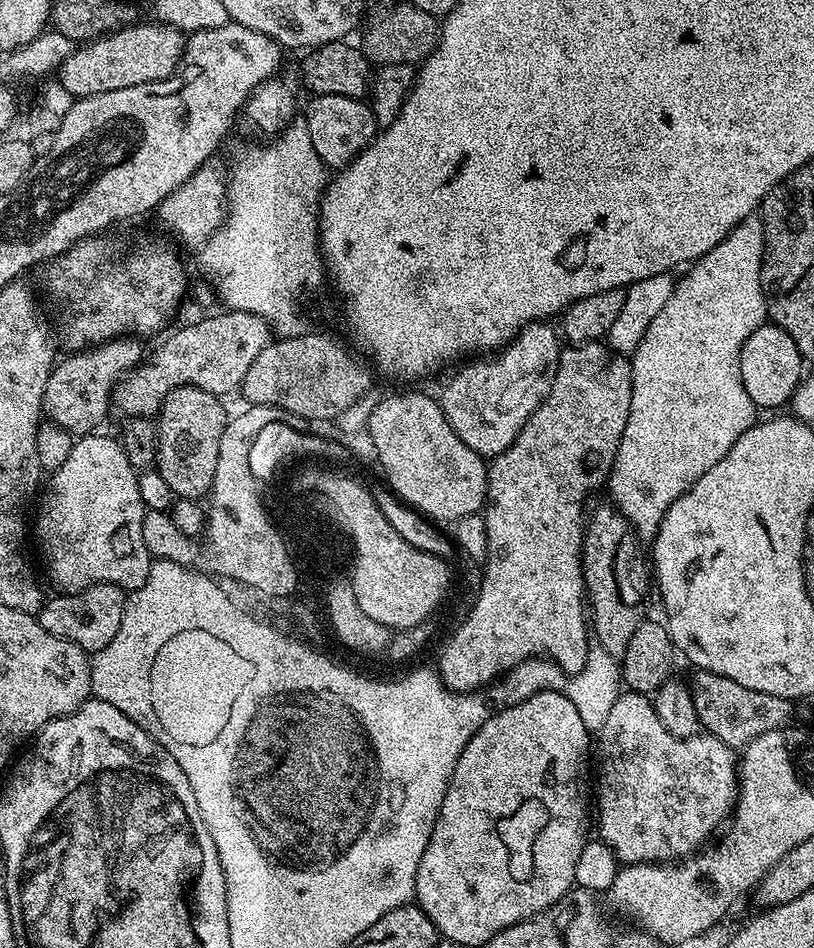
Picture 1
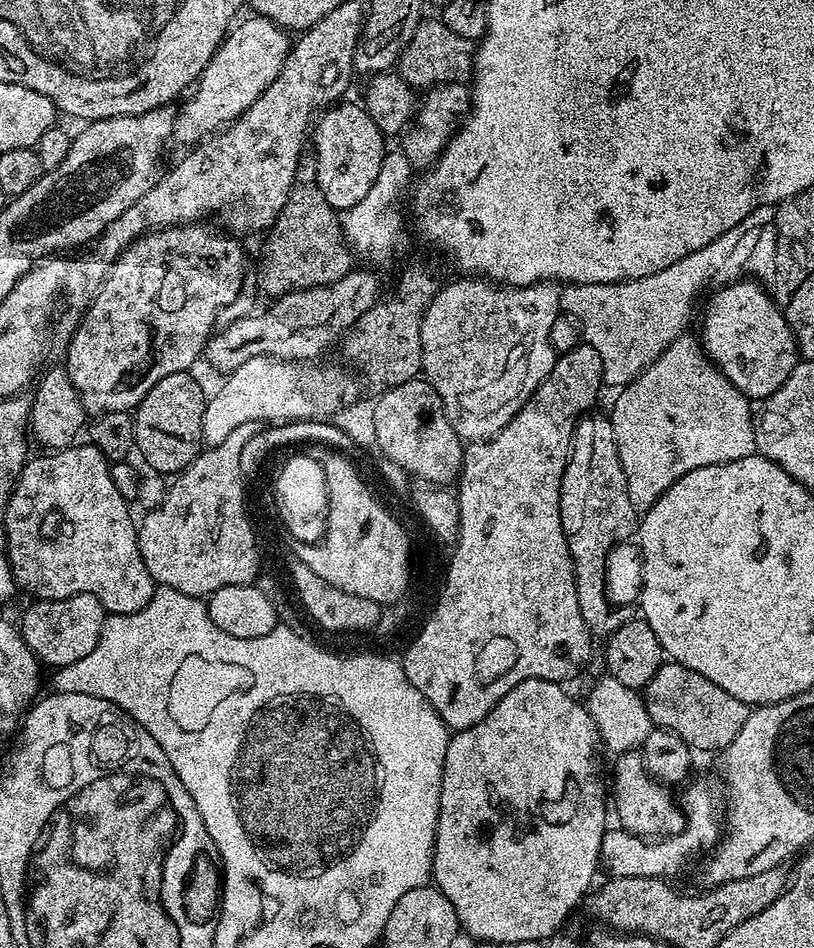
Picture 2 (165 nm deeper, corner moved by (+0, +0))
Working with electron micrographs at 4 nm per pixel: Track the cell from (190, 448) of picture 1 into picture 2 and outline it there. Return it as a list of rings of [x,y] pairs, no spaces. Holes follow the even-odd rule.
[[[191,371],[166,374],[140,399],[134,409],[136,421],[135,451],[149,464],[156,474],[179,474],[202,451],[202,414],[206,403],[206,391],[192,377]]]

